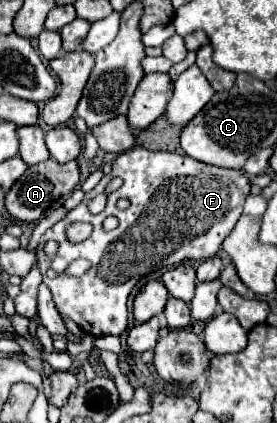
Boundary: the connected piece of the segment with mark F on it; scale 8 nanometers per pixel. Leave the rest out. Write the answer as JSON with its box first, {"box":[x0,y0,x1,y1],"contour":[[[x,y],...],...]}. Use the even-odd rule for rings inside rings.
{"box":[40,146,248,336],"contour":[[[134,146],[128,152],[118,154],[112,160],[110,174],[106,174],[74,210],[70,210],[42,236],[42,240],[54,240],[58,244],[58,252],[52,260],[46,258],[44,250],[40,248],[42,278],[48,288],[52,278],[52,294],[58,314],[76,322],[86,334],[120,336],[128,326],[126,300],[138,280],[148,276],[150,270],[176,266],[182,260],[216,256],[220,244],[236,226],[248,192],[248,176],[244,176],[242,170],[216,168],[190,156],[154,152],[144,146]],[[114,176],[120,176],[124,184],[116,192],[108,194],[108,204],[98,216],[116,216],[118,220],[122,218],[122,224],[112,230],[114,236],[88,236],[84,242],[70,244],[64,236],[64,228],[76,220],[88,222],[90,198],[94,198],[96,192],[104,192],[108,180]],[[122,196],[132,202],[124,212],[116,208],[116,200]],[[120,232],[124,232],[124,236],[120,236]],[[76,258],[86,258],[92,262],[92,266],[82,278],[68,278],[64,270]]]}

